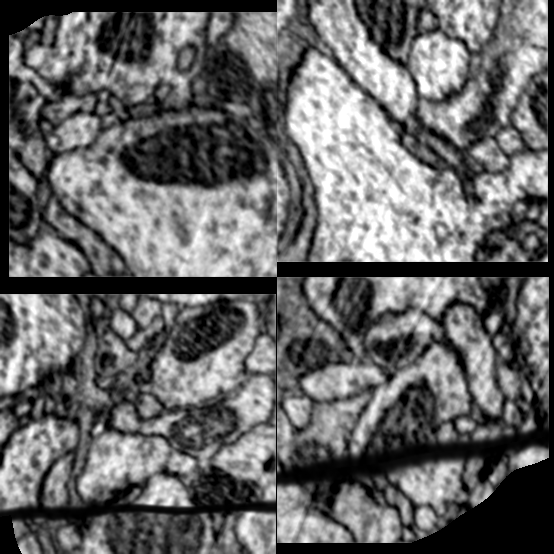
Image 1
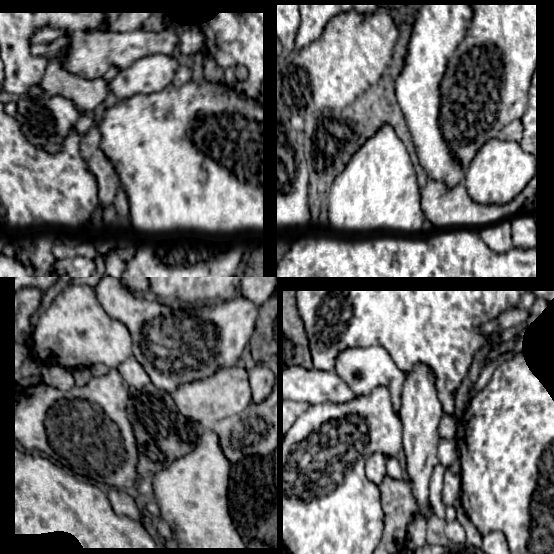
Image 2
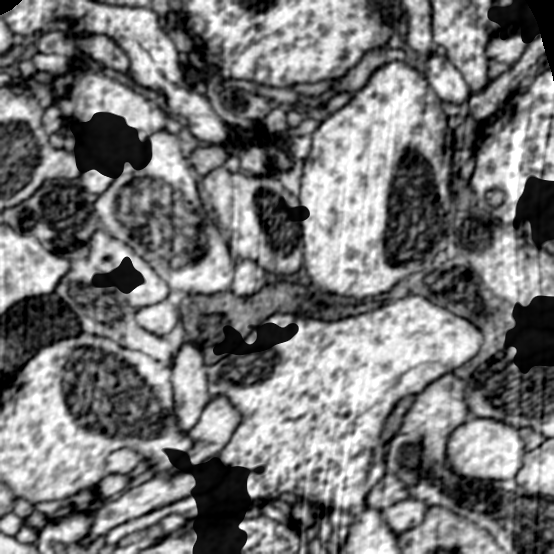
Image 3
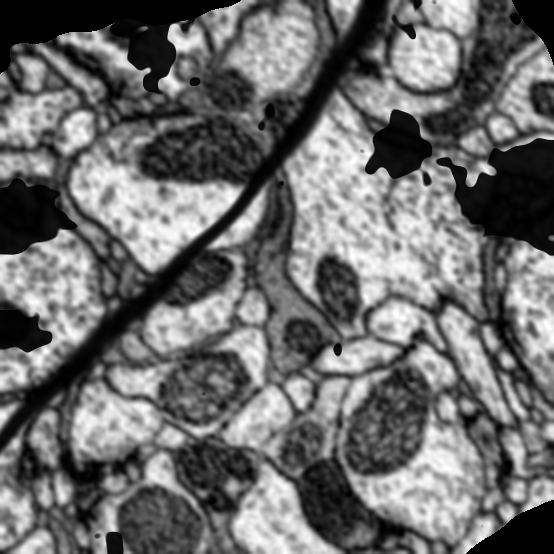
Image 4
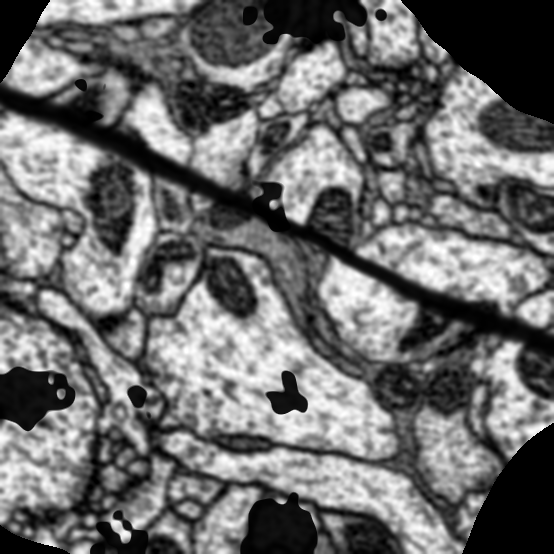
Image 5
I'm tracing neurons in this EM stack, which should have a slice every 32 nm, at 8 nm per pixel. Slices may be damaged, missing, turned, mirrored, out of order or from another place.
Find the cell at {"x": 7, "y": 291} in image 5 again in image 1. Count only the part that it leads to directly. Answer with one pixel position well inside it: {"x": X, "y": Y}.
{"x": 511, "y": 415}

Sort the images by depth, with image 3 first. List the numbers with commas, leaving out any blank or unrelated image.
3, 4, 2, 1, 5

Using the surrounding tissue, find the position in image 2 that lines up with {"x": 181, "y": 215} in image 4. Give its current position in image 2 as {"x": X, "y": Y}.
{"x": 203, "y": 205}

